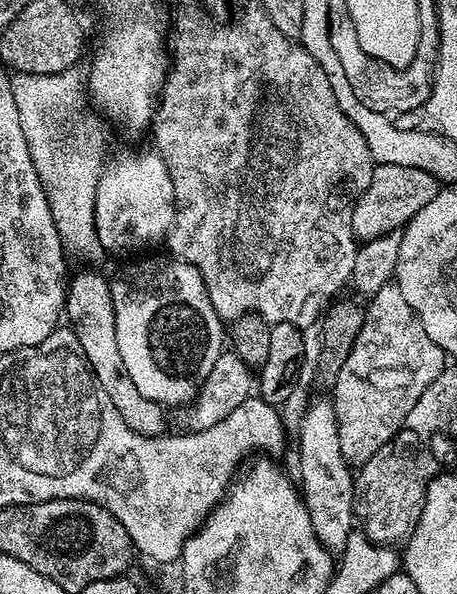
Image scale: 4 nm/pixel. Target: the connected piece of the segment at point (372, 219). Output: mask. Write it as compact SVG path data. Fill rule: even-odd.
M378 164L372 172L372 180L352 212L352 232L359 243L368 242L384 236L393 230L402 230L406 223L438 194L440 183L436 176L424 172L424 168L415 164Z

